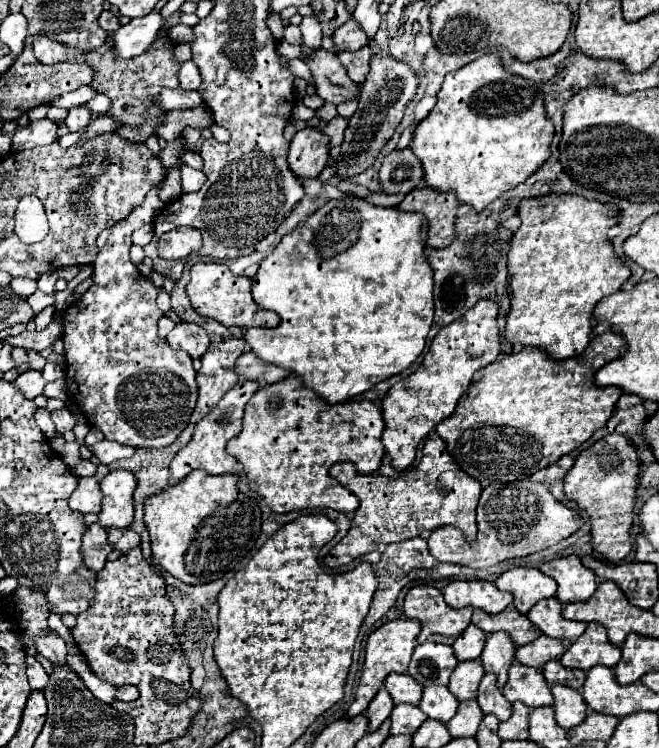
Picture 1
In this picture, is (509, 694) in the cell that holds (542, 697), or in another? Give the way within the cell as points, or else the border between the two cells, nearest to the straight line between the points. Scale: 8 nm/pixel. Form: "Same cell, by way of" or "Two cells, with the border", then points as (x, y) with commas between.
Same cell, by way of (525, 693)

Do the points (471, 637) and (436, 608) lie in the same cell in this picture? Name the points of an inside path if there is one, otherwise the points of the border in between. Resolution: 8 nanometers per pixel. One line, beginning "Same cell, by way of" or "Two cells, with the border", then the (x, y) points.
Two cells, with the border (451, 644), (471, 623)

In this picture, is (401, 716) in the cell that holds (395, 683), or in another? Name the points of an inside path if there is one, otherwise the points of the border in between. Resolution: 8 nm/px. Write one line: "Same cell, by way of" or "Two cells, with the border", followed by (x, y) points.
Two cells, with the border (395, 705), (403, 703), (413, 704), (414, 706), (419, 705)

